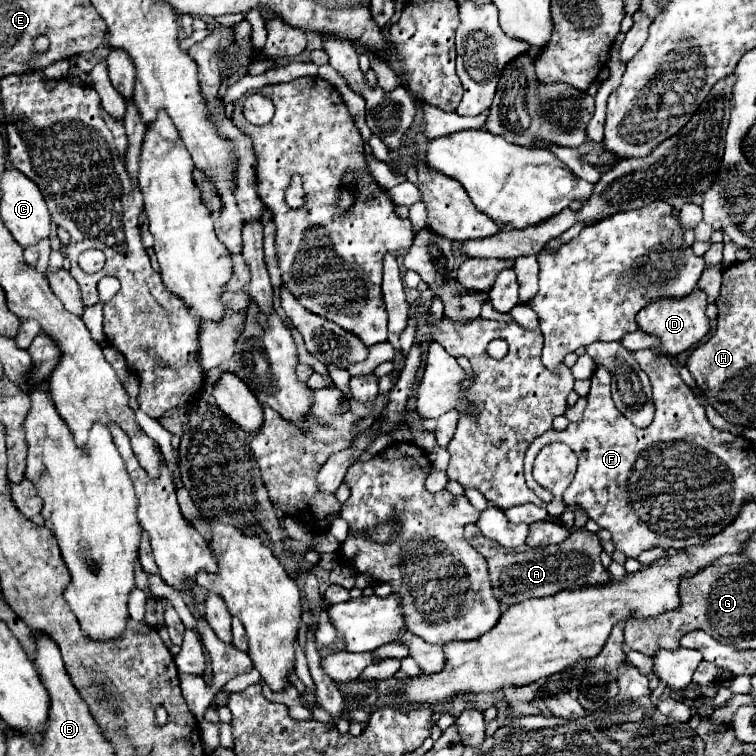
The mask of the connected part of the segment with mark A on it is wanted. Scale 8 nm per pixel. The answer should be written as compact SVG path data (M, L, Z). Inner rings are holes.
M476 524L466 526L466 540L488 560L490 580L496 598L504 606L512 606L526 598L550 596L564 588L584 588L594 584L606 584L610 580L608 570L600 562L600 538L588 530L572 530L564 544L546 548L528 548L526 552L504 552L502 548L490 548L490 540L476 528Z

